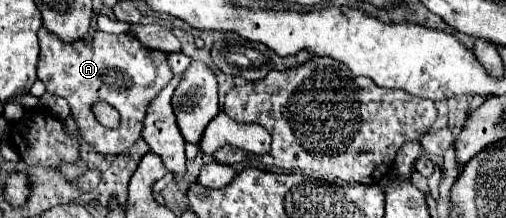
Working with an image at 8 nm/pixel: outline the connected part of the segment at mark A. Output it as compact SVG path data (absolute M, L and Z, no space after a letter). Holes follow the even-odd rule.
M45 27L39 29L39 45L41 55L37 75L47 85L49 93L55 93L69 101L71 113L77 119L83 139L101 153L127 151L127 147L131 147L131 143L141 137L143 115L147 113L151 99L155 99L155 95L173 77L173 71L167 63L167 53L141 45L135 35L109 35L101 31L93 35L91 45L87 41L63 43ZM97 101L105 101L115 107L123 119L123 127L103 127L91 111L93 103Z

